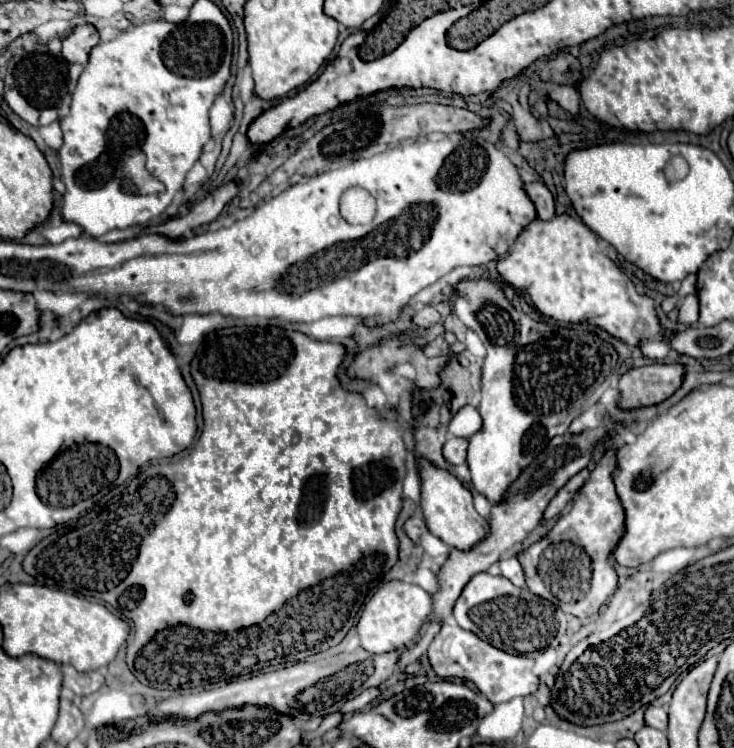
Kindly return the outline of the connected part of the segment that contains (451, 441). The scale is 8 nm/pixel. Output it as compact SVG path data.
M449 437L443 445L443 457L447 463L451 465L461 465L465 463L467 457L467 439L459 439L459 437Z

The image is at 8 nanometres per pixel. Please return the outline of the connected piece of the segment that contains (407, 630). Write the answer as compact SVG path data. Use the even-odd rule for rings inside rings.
M403 581L383 583L383 587L379 587L379 591L367 601L363 615L357 623L361 645L369 653L389 653L411 647L419 637L421 629L425 627L425 623L429 621L431 613L433 613L433 599L419 585Z

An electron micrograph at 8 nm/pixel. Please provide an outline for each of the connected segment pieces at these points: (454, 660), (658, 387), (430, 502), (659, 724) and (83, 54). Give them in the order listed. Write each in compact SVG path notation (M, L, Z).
M443 625L443 629L435 635L433 643L429 645L427 657L431 661L433 671L443 677L459 677L475 683L475 687L491 701L491 703L503 703L511 701L513 697L525 697L537 691L539 677L533 673L533 659L525 655L509 655L493 645L481 641L471 631L461 629L459 625Z
M651 363L627 371L619 381L621 407L635 409L655 405L673 395L683 381L683 365L661 365Z
M427 461L419 463L419 477L421 477L421 507L425 513L425 521L429 531L439 537L445 545L459 551L471 551L477 543L481 543L489 535L489 521L481 517L475 507L471 493L453 477L449 471L433 467Z
M649 705L645 711L645 725L665 731L667 729L667 711L659 705Z
M83 23L77 25L65 39L63 39L63 57L69 63L85 65L89 59L89 51L99 43L99 33L93 25Z

